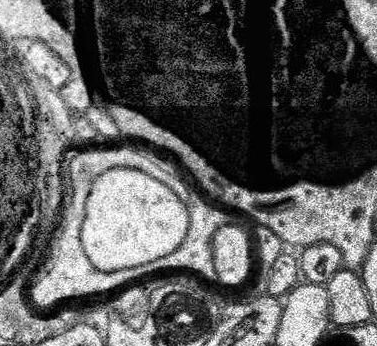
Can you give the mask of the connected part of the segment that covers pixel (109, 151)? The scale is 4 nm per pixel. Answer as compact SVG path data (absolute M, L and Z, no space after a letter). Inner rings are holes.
M98 145L93 149L82 149L86 151L76 152L77 150L75 150L69 156L68 166L64 171L65 178L68 180L68 194L62 204L60 219L56 223L58 232L53 251L70 251L70 255L58 255L58 259L54 259L54 255L50 254L50 264L42 272L40 289L38 290L38 296L44 302L66 305L69 304L66 303L69 299L90 299L93 295L106 295L109 291L118 293L131 286L123 271L116 273L104 273L100 269L86 271L86 263L82 263L82 271L78 271L78 259L82 259L84 243L78 243L78 227L70 227L70 223L78 223L78 199L92 197L92 185L96 181L100 181L100 177L104 177L104 173L112 173L116 169L146 171L148 177L156 177L156 181L168 185L180 196L192 189L191 184L184 178L183 168L173 158L167 157L157 150L147 149L142 145L116 146L120 145ZM182 175L184 180L182 180Z

